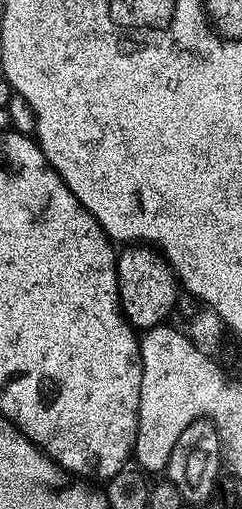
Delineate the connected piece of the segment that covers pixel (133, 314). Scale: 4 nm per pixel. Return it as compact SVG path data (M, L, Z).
M124 247L116 259L120 309L129 325L137 331L147 331L163 325L173 316L178 296L176 274L157 250L151 247Z

